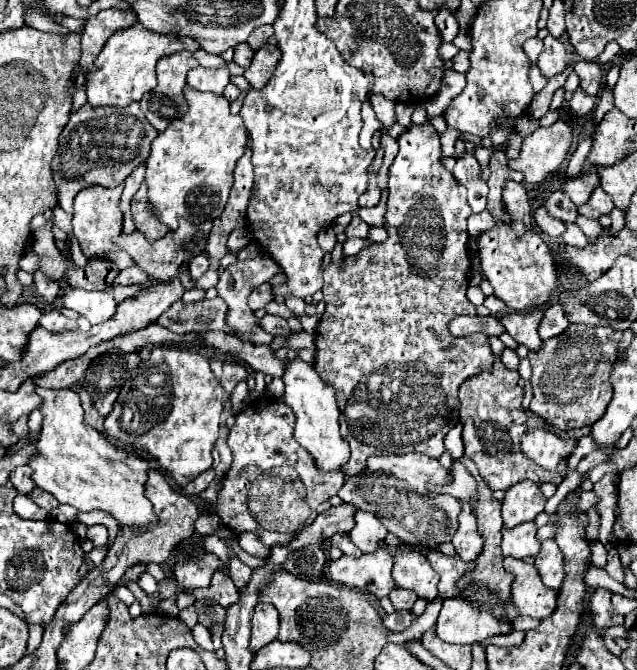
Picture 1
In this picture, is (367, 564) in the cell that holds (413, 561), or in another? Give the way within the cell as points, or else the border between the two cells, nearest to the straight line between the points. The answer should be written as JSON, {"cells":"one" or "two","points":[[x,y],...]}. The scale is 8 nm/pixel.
{"cells":"two","points":[[379,548],[387,549],[390,553],[394,554],[395,561],[393,566],[393,578],[396,584],[396,588]]}

